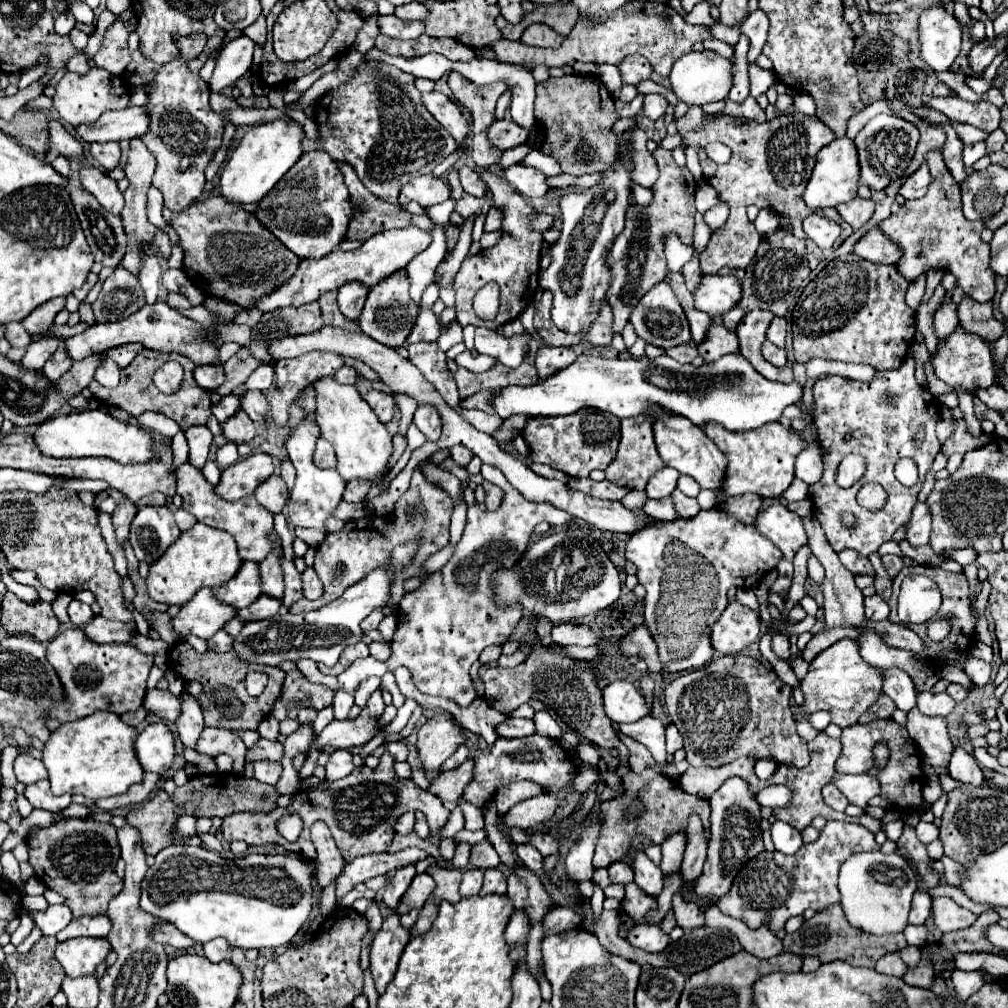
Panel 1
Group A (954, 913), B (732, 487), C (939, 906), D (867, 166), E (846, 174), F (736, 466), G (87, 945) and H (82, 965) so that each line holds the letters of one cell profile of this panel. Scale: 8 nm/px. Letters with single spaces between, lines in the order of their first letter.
A C
B F
D
E
G H

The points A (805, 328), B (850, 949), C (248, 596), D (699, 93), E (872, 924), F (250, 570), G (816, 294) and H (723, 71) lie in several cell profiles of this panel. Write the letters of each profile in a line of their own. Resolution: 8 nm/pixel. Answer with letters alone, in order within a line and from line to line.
A G
B
C F
D H
E

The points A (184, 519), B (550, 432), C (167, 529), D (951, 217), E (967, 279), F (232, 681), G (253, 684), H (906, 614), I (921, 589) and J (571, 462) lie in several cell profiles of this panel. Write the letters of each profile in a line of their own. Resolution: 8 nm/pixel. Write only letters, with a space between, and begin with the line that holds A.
A
B J
C
D E
F
G
H I

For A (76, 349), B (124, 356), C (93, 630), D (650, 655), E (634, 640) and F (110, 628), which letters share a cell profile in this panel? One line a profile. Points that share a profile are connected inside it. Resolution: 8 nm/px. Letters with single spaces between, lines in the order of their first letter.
A
B
C F
D E

